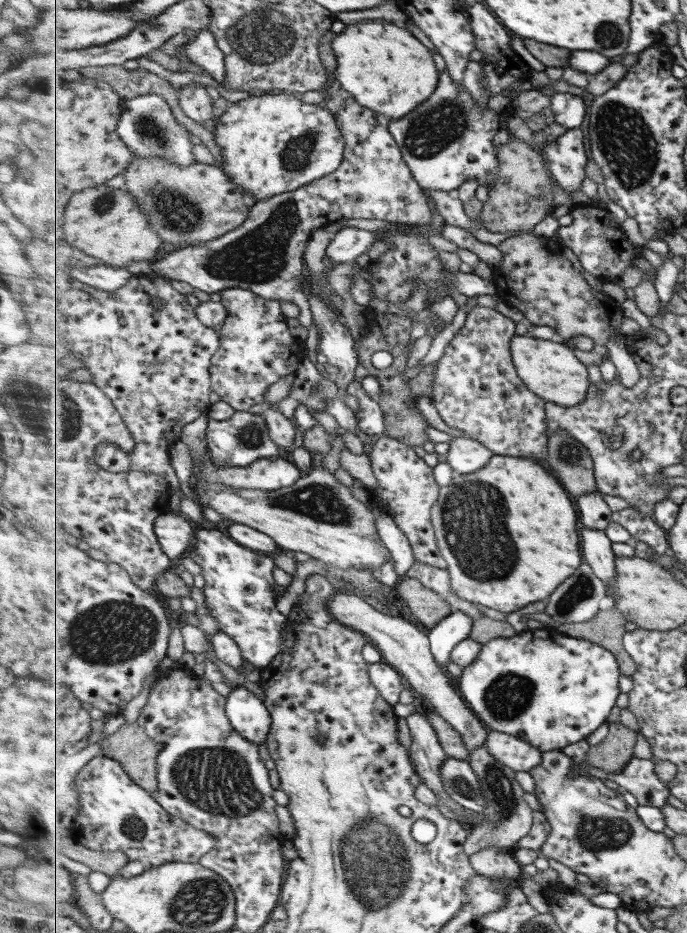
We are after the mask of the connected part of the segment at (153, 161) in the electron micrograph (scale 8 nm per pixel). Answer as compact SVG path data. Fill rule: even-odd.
M135 153L133 163L123 176L123 190L129 192L149 215L149 221L161 235L161 240L181 248L217 239L239 228L252 207L243 198L238 185L217 164L197 162L193 166L181 166L161 156Z

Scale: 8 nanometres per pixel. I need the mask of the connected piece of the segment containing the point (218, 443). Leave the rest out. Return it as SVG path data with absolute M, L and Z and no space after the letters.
M235 411L228 419L217 421L211 419L208 424L208 454L223 467L248 467L257 460L282 456L284 453L269 434L269 424L263 414L249 411Z

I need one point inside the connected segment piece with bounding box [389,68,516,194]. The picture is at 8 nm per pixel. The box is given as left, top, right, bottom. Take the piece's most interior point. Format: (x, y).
(448, 140)

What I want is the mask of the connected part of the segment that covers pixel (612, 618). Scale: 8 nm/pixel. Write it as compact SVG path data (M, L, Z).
M612 608L600 611L595 618L587 620L587 622L565 623L558 626L557 629L566 635L604 645L615 654L620 662L620 670L623 675L632 678L637 673L637 664L624 646L627 621L628 617L621 610Z

